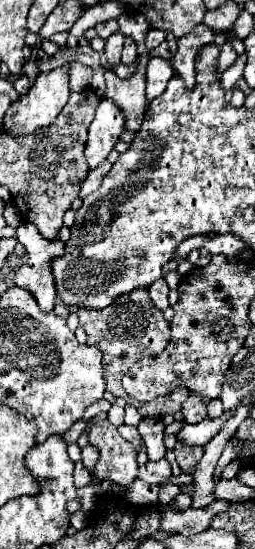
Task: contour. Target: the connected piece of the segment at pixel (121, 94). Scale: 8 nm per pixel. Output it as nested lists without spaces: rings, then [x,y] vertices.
[[[138,69],[138,73],[134,73],[130,79],[120,79],[116,77],[116,73],[106,71],[106,97],[116,101],[116,105],[120,105],[128,113],[126,129],[134,133],[140,129],[140,123],[146,113],[144,89],[144,69]]]

